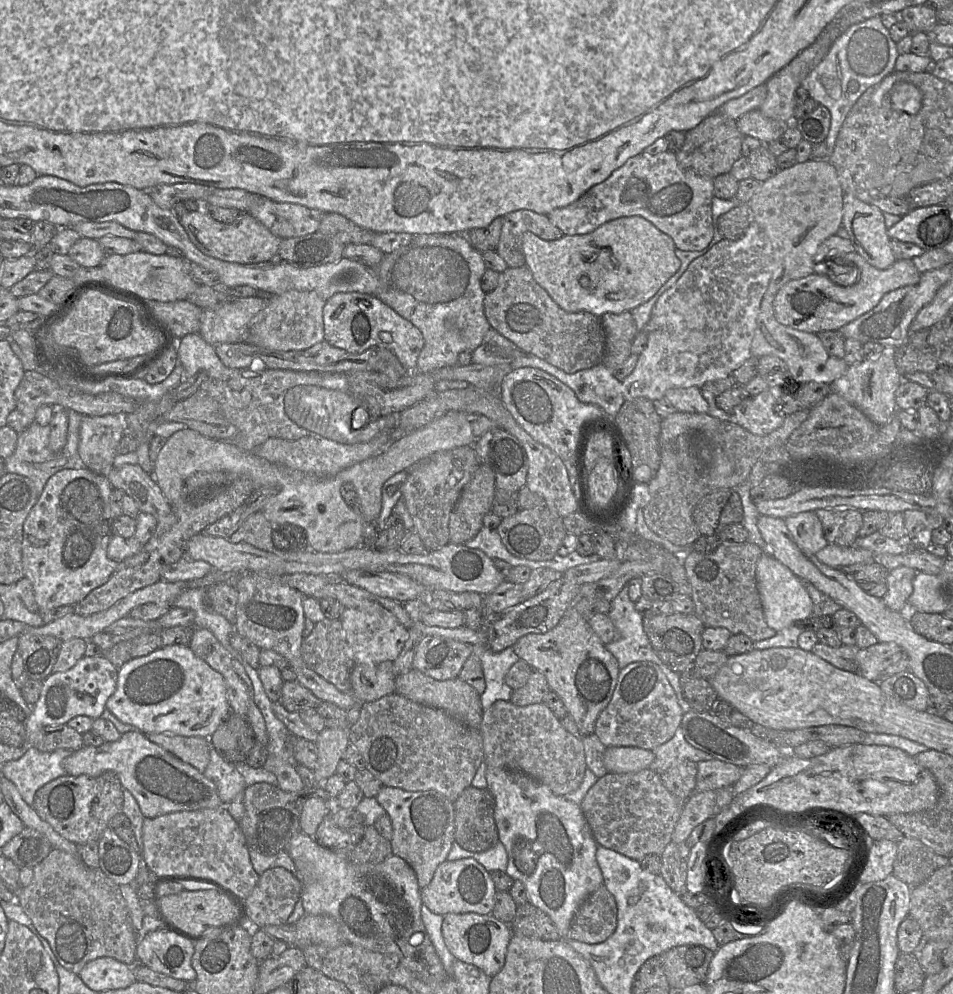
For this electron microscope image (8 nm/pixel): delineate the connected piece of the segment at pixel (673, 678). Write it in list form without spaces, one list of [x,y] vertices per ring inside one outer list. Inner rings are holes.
[[[628,583],[619,592],[616,598],[611,602],[611,609],[608,616],[613,622],[618,631],[618,639],[606,644],[606,648],[617,659],[620,669],[634,662],[648,661],[656,664],[661,671],[665,674],[668,682],[672,686],[678,704],[682,709],[682,713],[687,713],[692,710],[691,706],[684,698],[682,688],[680,686],[680,675],[671,671],[665,663],[655,654],[651,643],[643,628],[643,616],[635,609],[635,603],[630,600],[628,592]]]

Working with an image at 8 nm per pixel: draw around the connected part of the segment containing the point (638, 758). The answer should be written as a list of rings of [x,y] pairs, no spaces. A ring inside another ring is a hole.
[[[606,747],[603,763],[608,772],[629,773],[648,769],[655,755],[638,747]]]

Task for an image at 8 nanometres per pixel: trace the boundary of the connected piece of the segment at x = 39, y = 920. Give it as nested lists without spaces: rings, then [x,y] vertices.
[[[57,849],[32,869],[31,883],[18,890],[15,901],[48,941],[61,966],[78,975],[85,964],[101,957],[111,957],[129,966],[137,963],[138,932],[132,925],[120,885],[100,868],[90,868],[79,856]]]

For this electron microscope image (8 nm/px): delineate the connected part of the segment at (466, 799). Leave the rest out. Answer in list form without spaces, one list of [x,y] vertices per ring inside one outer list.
[[[472,785],[453,802],[455,841],[465,850],[483,852],[498,841],[494,799],[487,788]]]

